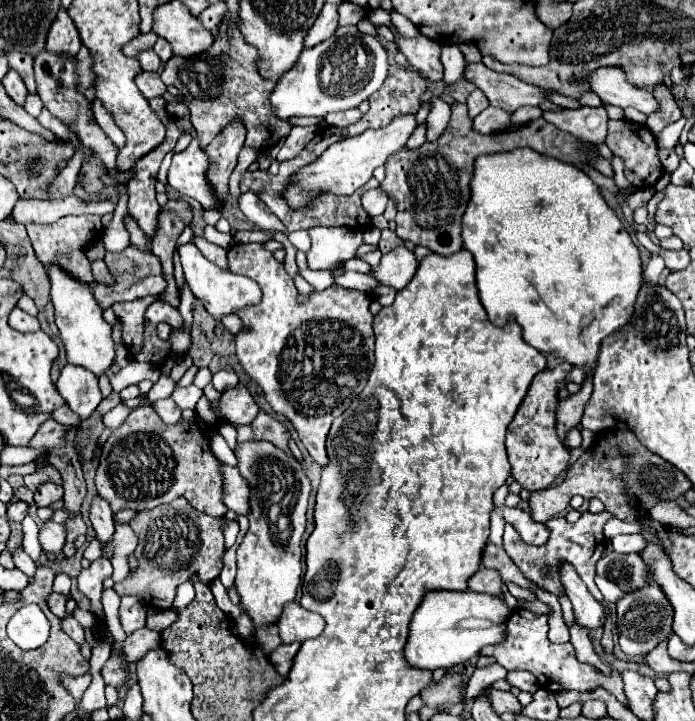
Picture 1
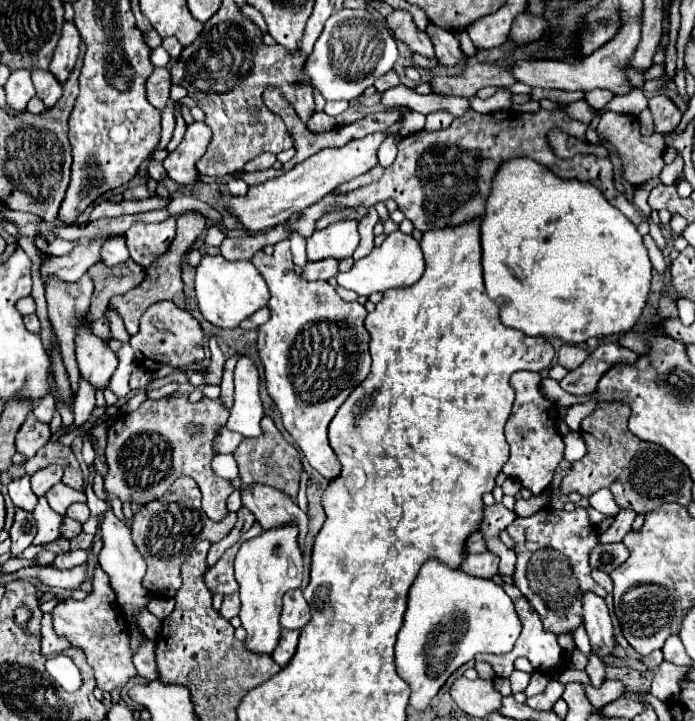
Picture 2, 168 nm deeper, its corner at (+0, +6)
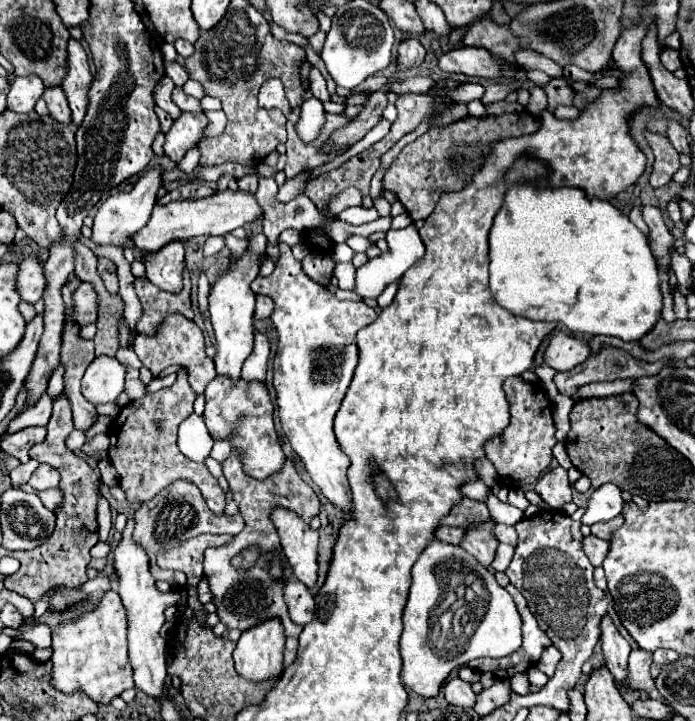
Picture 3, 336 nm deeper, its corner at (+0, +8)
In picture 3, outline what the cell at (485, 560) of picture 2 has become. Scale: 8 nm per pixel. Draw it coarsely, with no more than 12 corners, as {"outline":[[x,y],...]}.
{"outline":[[493,518],[465,530],[463,548],[483,566],[495,558],[499,544]]}

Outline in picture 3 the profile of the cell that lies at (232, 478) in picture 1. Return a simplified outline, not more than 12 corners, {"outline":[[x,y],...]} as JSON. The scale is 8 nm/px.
{"outline":[[295,512],[271,514],[291,572],[317,582],[319,534]]}

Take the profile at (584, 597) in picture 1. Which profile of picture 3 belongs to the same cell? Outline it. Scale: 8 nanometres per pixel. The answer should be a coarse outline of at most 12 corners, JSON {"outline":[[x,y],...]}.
{"outline":[[611,618],[601,622],[601,644],[609,672],[627,690],[629,642]]}

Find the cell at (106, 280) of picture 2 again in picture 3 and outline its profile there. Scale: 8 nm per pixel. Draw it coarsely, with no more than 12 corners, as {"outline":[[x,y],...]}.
{"outline":[[83,282],[73,292],[75,320],[83,328],[97,320],[95,290]]}

